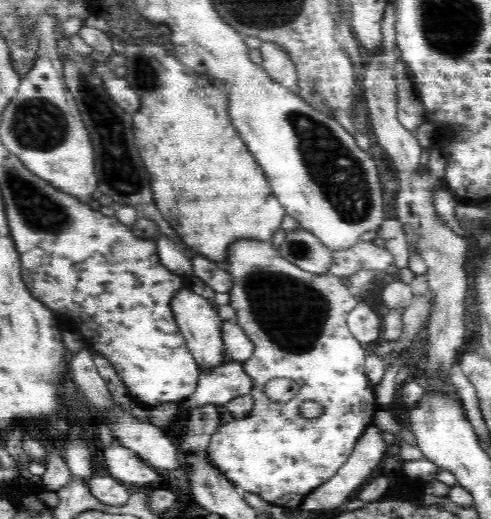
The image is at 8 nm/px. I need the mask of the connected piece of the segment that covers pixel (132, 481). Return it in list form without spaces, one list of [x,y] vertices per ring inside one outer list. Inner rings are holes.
[[[113,440],[108,448],[104,448],[104,464],[111,476],[131,488],[154,486],[160,482],[160,476],[155,467],[143,461],[133,450],[122,446]]]

